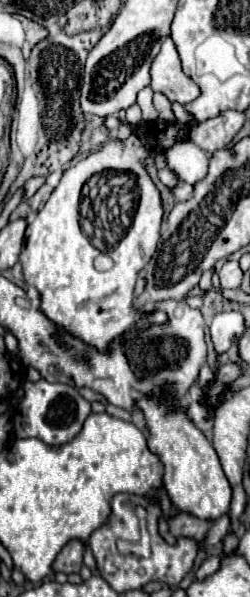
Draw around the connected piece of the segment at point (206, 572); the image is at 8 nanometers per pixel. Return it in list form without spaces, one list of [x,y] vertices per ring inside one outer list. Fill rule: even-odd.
[[[215,555],[215,557],[207,557],[207,559],[203,561],[203,565],[195,571],[195,579],[197,579],[197,581],[203,581],[203,579],[209,577],[211,573],[215,573],[215,571],[219,569],[219,561],[221,561],[219,555]]]

